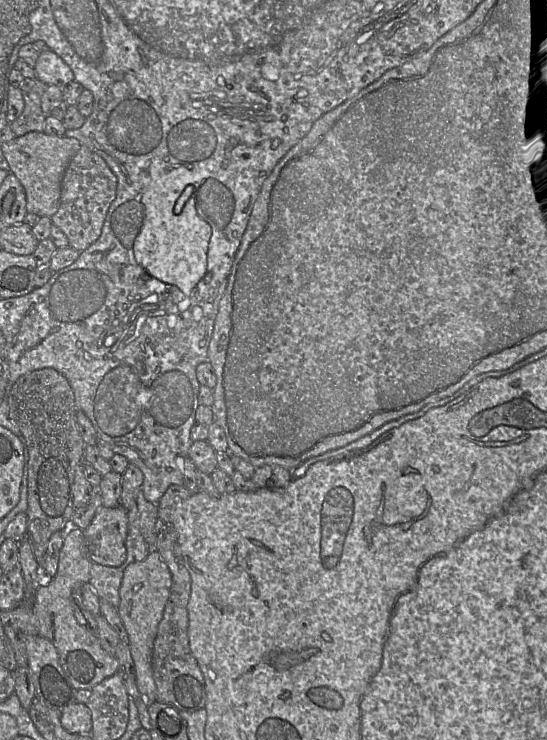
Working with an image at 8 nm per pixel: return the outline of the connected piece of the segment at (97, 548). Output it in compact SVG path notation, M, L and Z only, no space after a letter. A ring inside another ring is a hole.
M122 505L100 507L90 525L83 530L91 562L110 567L121 566L127 557L125 542L128 530L127 511Z

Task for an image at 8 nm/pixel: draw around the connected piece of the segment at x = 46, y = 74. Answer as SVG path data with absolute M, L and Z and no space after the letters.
M50 49L40 52L34 65L35 78L48 85L65 87L74 80L71 68Z

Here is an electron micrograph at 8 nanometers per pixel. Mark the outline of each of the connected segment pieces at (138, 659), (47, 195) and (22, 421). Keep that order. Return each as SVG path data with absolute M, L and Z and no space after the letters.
M157 550L149 552L143 561L129 564L123 573L119 590L119 616L128 634L128 643L135 668L137 688L149 707L157 702L157 689L153 678L152 654L159 623L170 596L172 575Z
M37 131L15 137L1 145L10 172L18 178L24 188L27 212L39 217L51 217L57 212L60 206L63 174L80 147L80 142L75 138Z
M44 368L19 377L12 385L7 385L7 398L9 418L24 436L28 449L27 538L41 567L50 537L65 528L75 511L72 485L77 466L84 463L86 444L76 423L73 390L67 379L55 369Z

